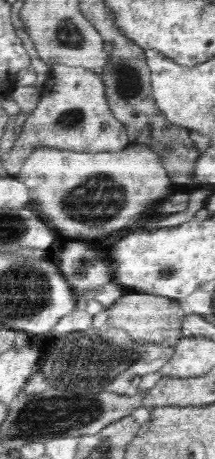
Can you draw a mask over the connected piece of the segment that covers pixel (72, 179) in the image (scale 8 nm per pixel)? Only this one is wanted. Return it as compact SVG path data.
M130 144L124 150L116 152L62 150L40 146L26 158L16 177L30 188L32 208L36 208L35 212L40 212L46 218L44 222L50 228L56 228L62 236L70 238L84 236L84 240L102 239L102 236L110 236L112 232L138 220L138 214L148 210L156 200L168 196L172 192L170 186L176 186L168 178L168 172L164 170L160 156L146 145L136 144Z

